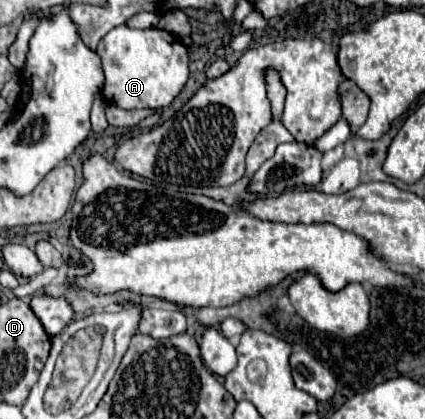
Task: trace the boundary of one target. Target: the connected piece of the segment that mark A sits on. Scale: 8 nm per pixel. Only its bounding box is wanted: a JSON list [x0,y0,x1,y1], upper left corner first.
[97,26,189,110]

